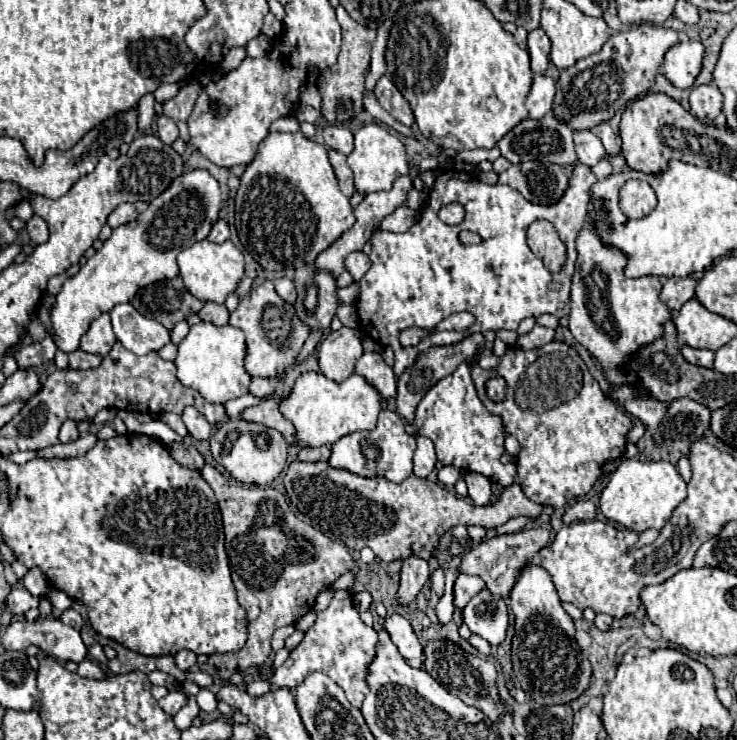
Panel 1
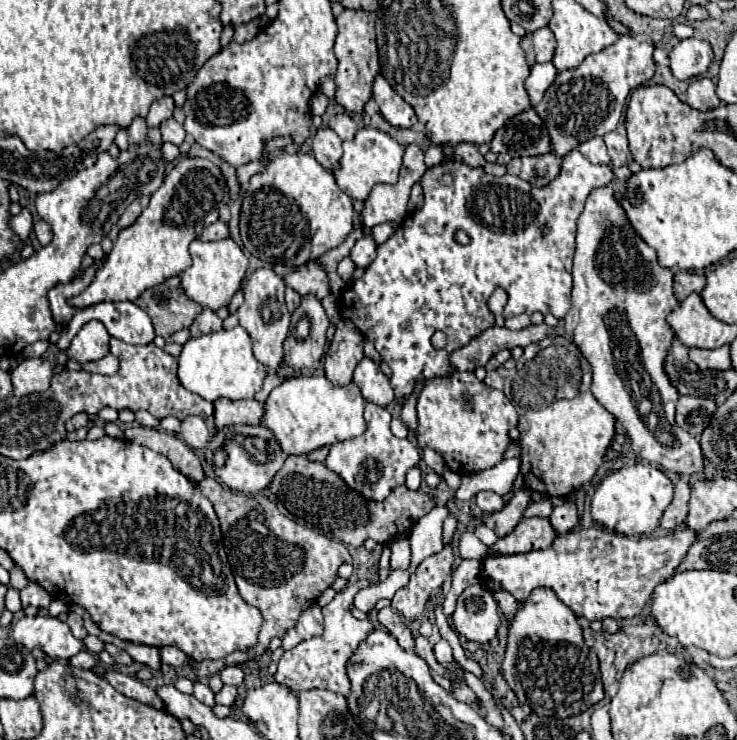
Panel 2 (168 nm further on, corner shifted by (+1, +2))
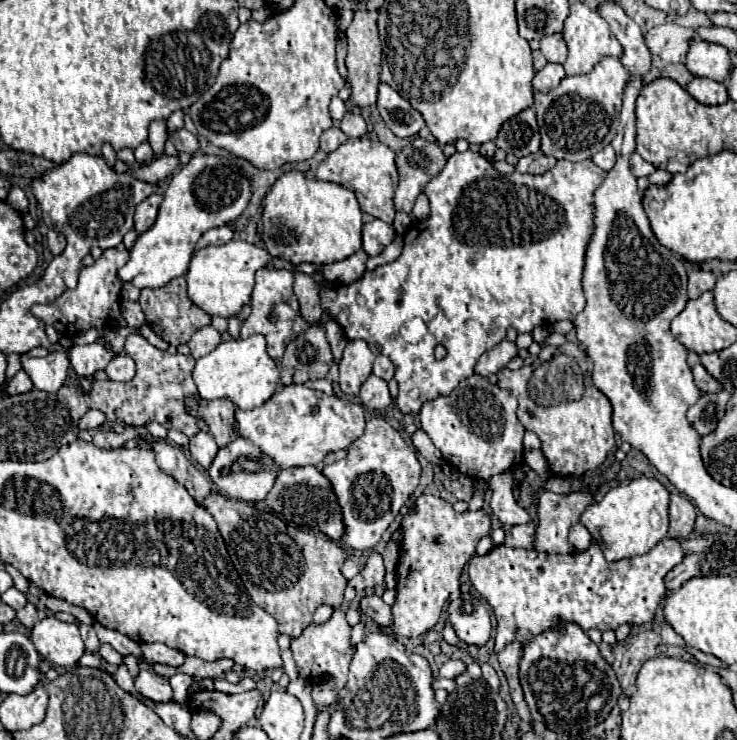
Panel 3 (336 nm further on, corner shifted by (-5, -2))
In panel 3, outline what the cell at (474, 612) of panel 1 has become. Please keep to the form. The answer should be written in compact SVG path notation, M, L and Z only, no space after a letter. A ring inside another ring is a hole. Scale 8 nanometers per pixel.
M465 593L457 601L451 601L449 621L457 637L467 645L481 647L491 639L489 607L475 593Z

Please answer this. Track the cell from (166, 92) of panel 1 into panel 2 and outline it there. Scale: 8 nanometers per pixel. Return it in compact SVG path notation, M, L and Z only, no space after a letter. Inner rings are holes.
M161 97L161 101L155 101L149 109L149 115L147 115L147 125L149 127L159 127L163 121L171 119L173 117L173 99L171 97Z

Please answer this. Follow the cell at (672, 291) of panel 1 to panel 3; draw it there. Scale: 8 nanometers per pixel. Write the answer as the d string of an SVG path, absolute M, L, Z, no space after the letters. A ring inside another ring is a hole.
M689 269L689 299L697 299L705 291L713 291L715 275L703 269Z

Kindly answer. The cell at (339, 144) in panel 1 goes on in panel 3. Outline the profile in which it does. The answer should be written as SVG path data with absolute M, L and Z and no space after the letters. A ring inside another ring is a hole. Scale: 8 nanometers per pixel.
M345 113L345 117L341 119L341 131L347 137L363 137L367 133L367 123L357 113Z

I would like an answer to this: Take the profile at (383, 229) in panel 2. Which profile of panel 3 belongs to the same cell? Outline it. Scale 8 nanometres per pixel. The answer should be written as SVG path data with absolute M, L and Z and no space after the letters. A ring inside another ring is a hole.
M369 137L349 139L337 151L327 155L327 159L319 165L315 177L321 181L341 183L343 187L351 189L355 193L363 213L369 213L369 215L393 225L395 209L393 209L391 199L393 199L393 193L395 193L397 181L399 181L395 157L397 157L397 153L377 139L369 139Z

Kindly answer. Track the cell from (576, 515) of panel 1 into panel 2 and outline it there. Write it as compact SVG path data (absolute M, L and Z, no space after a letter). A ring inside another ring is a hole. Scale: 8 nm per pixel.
M565 501L561 507L555 507L549 517L553 529L557 533L567 533L577 525L577 507L571 501Z

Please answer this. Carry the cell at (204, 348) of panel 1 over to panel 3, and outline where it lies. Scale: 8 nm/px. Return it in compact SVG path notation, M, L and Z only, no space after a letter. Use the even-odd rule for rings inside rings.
M251 335L247 339L223 341L209 355L197 359L197 365L193 369L193 381L197 385L201 399L213 401L213 399L227 397L239 409L255 409L263 405L277 391L279 369L275 361L267 355L265 337Z

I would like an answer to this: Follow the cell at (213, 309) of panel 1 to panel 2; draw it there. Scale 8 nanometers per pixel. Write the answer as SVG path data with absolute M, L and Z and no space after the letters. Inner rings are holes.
M203 309L201 315L193 321L193 325L189 327L189 333L191 337L201 337L205 333L213 333L213 331L219 331L221 329L221 319L211 311L211 309Z

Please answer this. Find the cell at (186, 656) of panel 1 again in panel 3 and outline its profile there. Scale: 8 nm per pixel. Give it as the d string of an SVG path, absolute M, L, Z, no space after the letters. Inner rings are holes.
M141 643L141 649L147 663L163 663L163 665L179 667L185 661L185 655L179 653L179 649L171 649L163 643Z

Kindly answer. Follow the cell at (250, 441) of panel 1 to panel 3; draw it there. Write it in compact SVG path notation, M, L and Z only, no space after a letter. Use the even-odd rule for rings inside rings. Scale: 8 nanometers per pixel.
M239 435L233 437L227 447L219 449L219 453L215 455L209 467L209 475L217 485L217 489L233 499L243 499L243 501L263 501L273 487L277 473L279 467L275 465L275 461L271 461L271 457L267 457L255 443Z

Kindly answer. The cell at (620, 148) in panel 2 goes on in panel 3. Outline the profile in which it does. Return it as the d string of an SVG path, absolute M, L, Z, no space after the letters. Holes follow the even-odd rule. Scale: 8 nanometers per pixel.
M635 151L631 155L631 171L633 171L635 177L647 177L649 173L655 171L655 167L651 163L647 163L645 159L641 159L641 155Z

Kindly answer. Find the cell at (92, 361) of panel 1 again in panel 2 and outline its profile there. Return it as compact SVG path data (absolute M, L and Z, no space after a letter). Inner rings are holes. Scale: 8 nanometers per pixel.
M111 353L105 355L103 359L99 361L91 361L91 363L85 363L83 365L85 371L89 373L101 373L101 375L115 375L119 371L119 359L113 357Z

